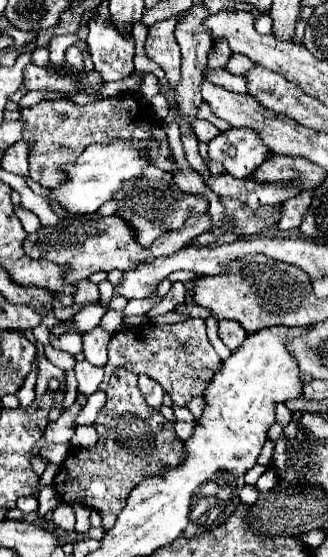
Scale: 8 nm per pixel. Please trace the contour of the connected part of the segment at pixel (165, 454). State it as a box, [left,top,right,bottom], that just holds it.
[54,370,184,530]

